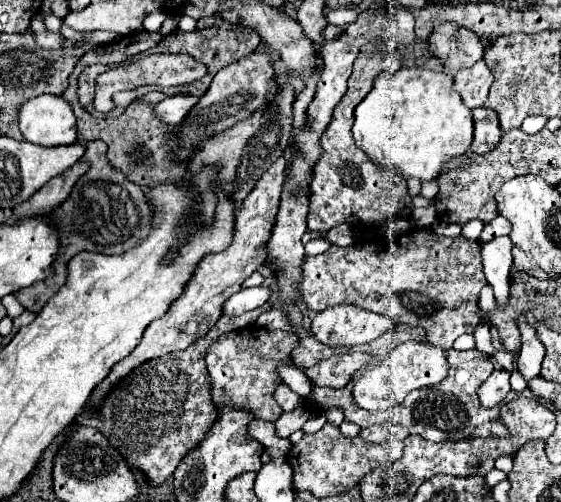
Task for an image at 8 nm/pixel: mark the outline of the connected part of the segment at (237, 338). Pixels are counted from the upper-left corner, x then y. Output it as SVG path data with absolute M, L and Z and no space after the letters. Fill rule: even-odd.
M246 327L228 335L220 335L220 339L210 345L204 357L210 373L210 395L218 411L232 407L252 413L254 419L276 421L282 413L282 407L272 399L274 383L278 381L276 365L292 363L290 351L294 345L294 335L288 335L286 331L268 331L262 327Z

